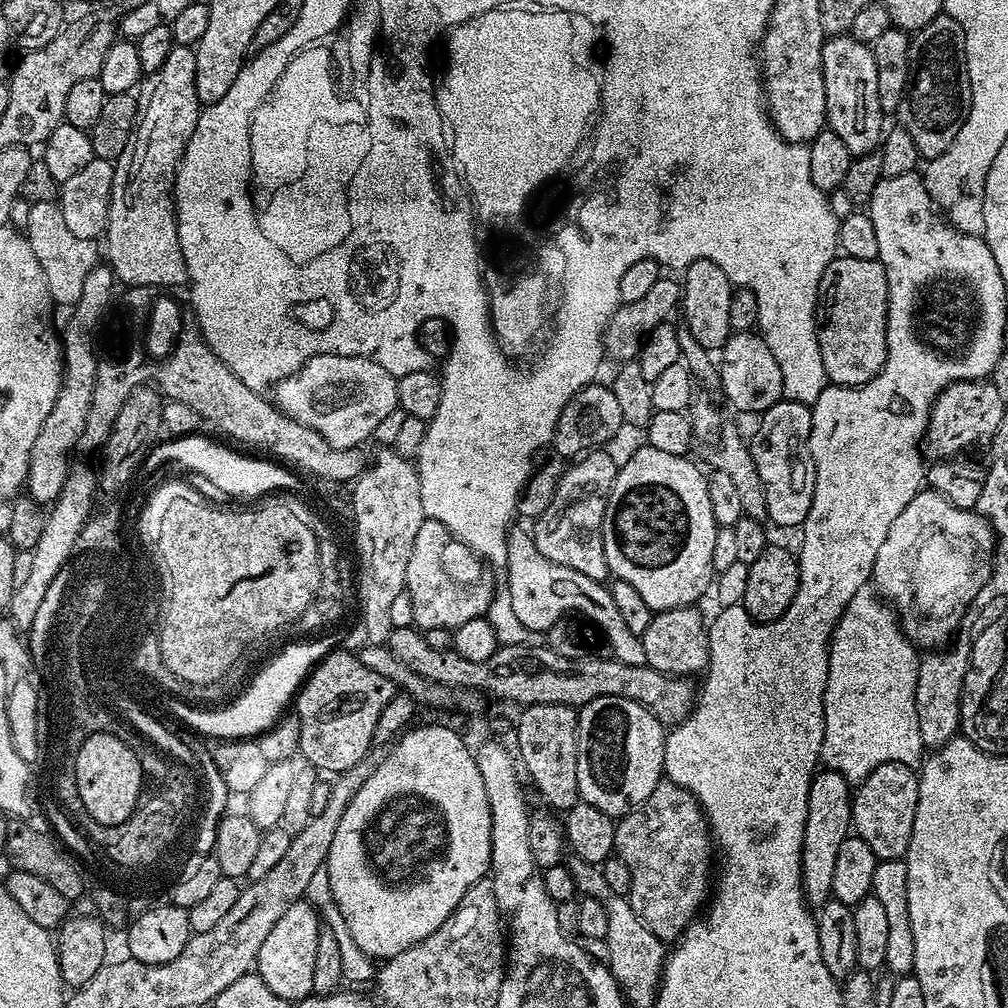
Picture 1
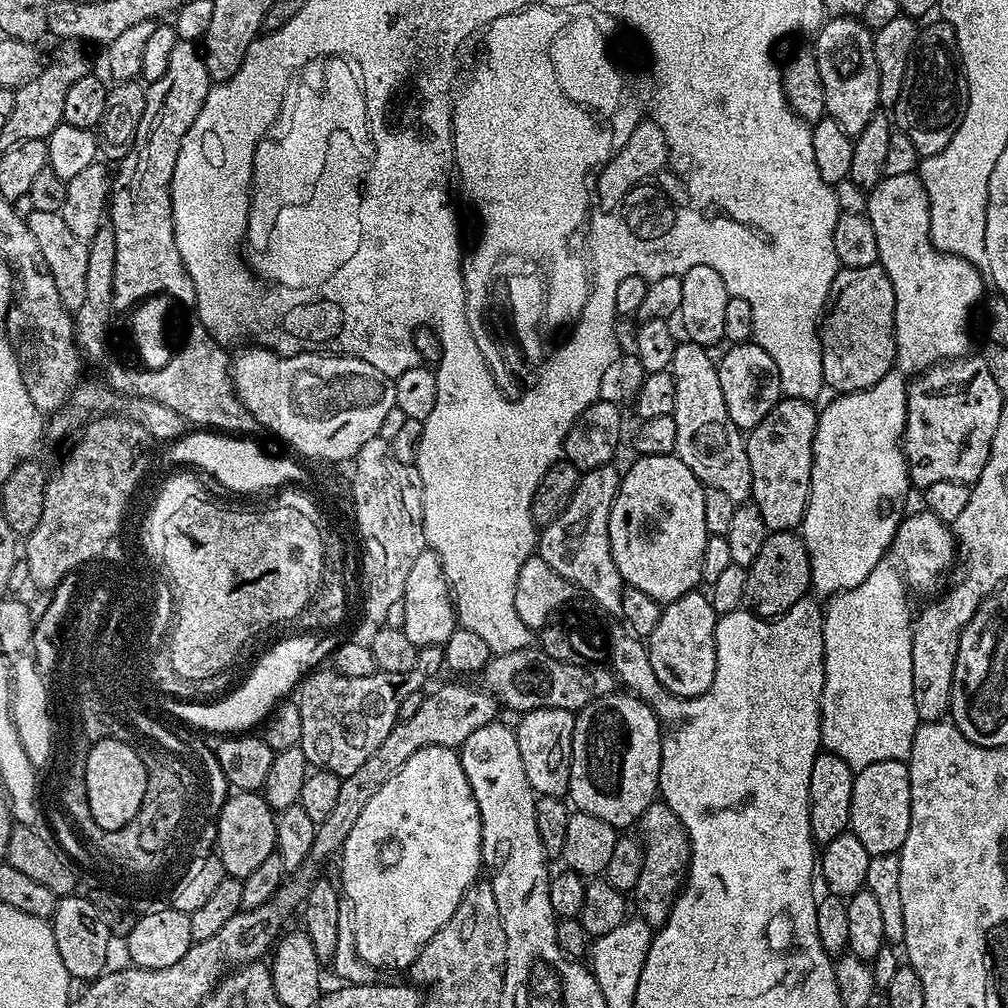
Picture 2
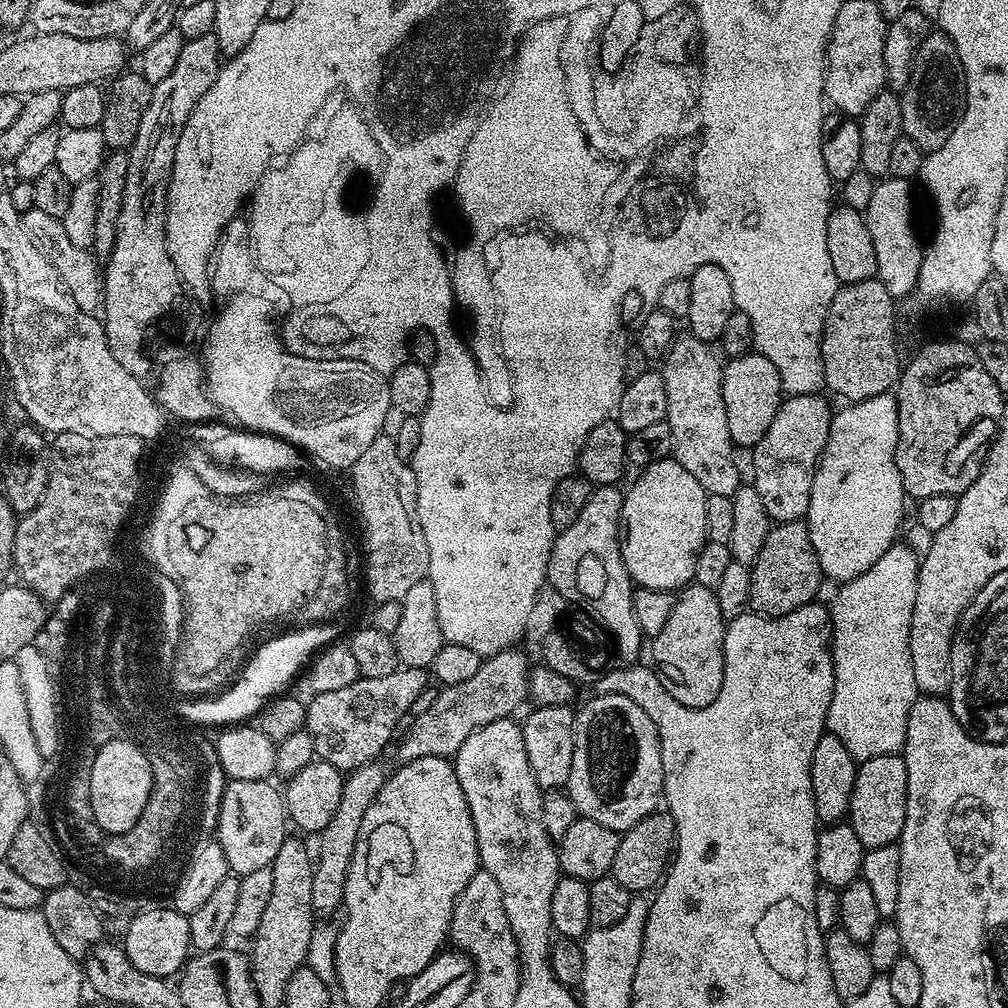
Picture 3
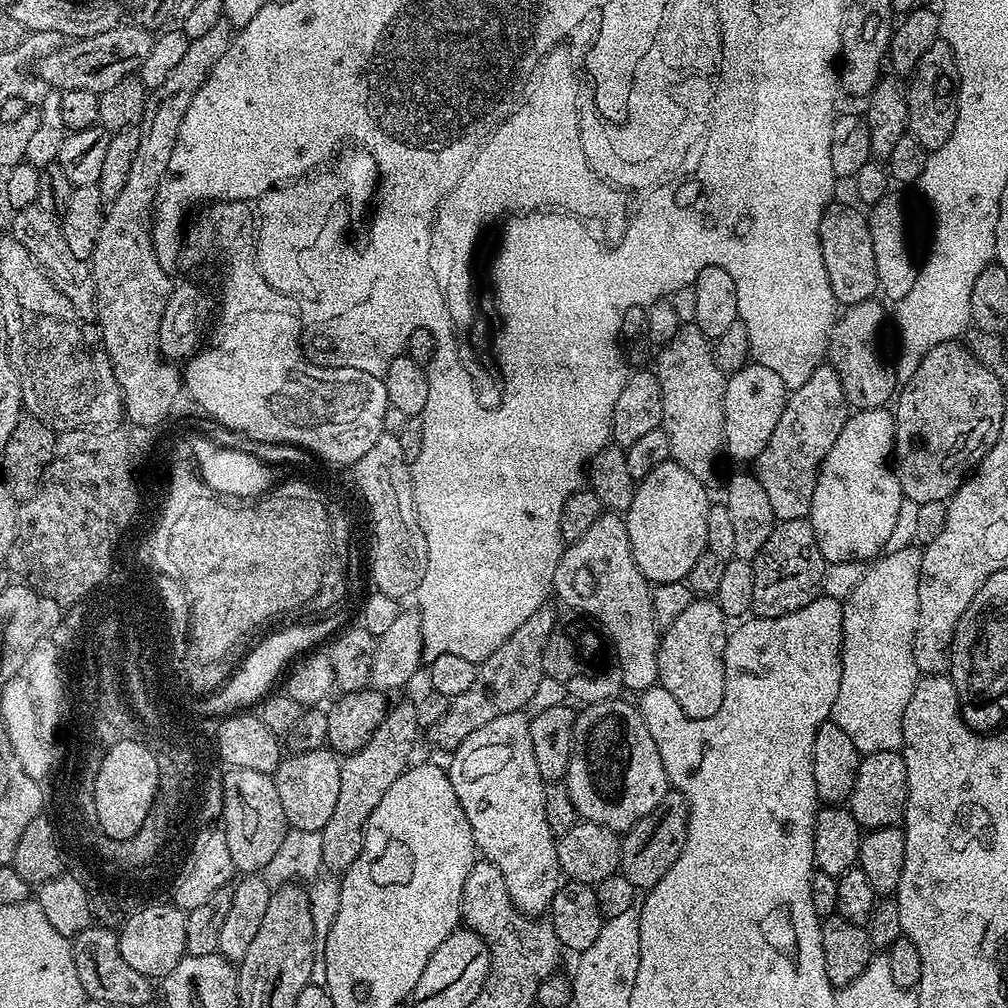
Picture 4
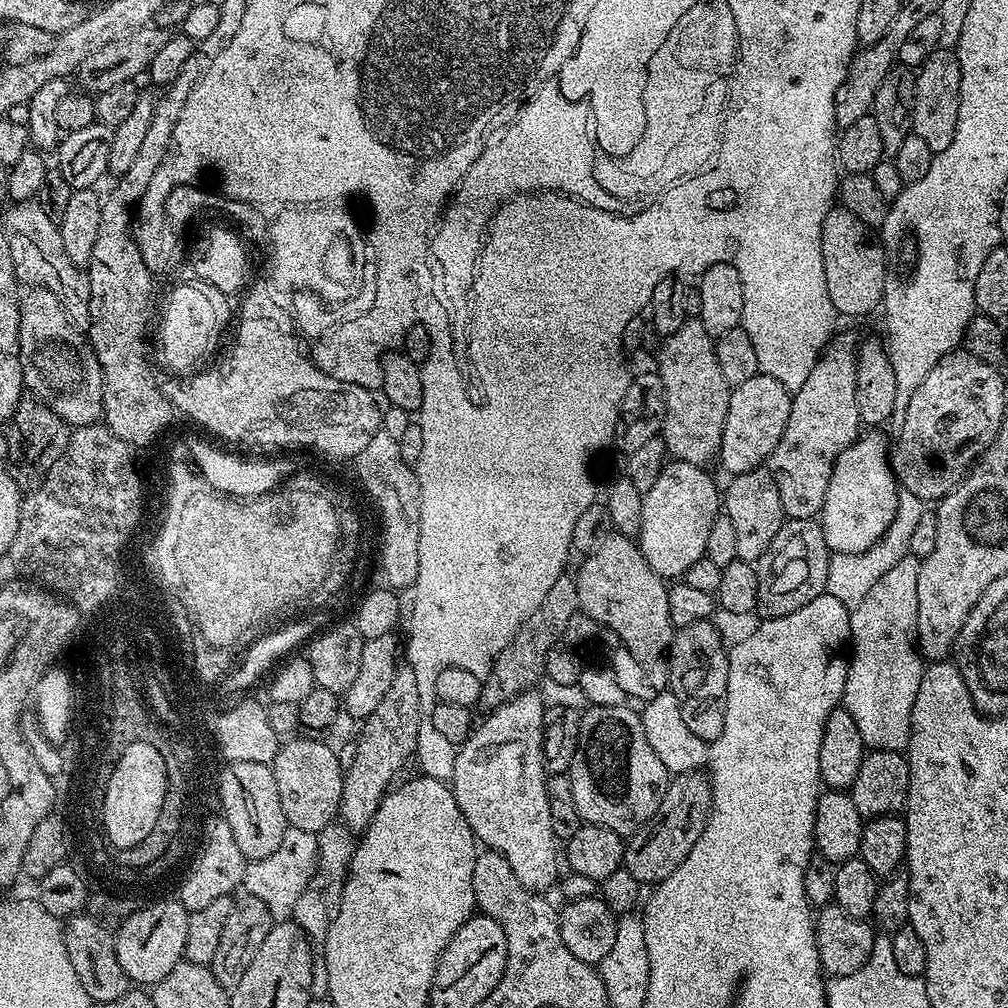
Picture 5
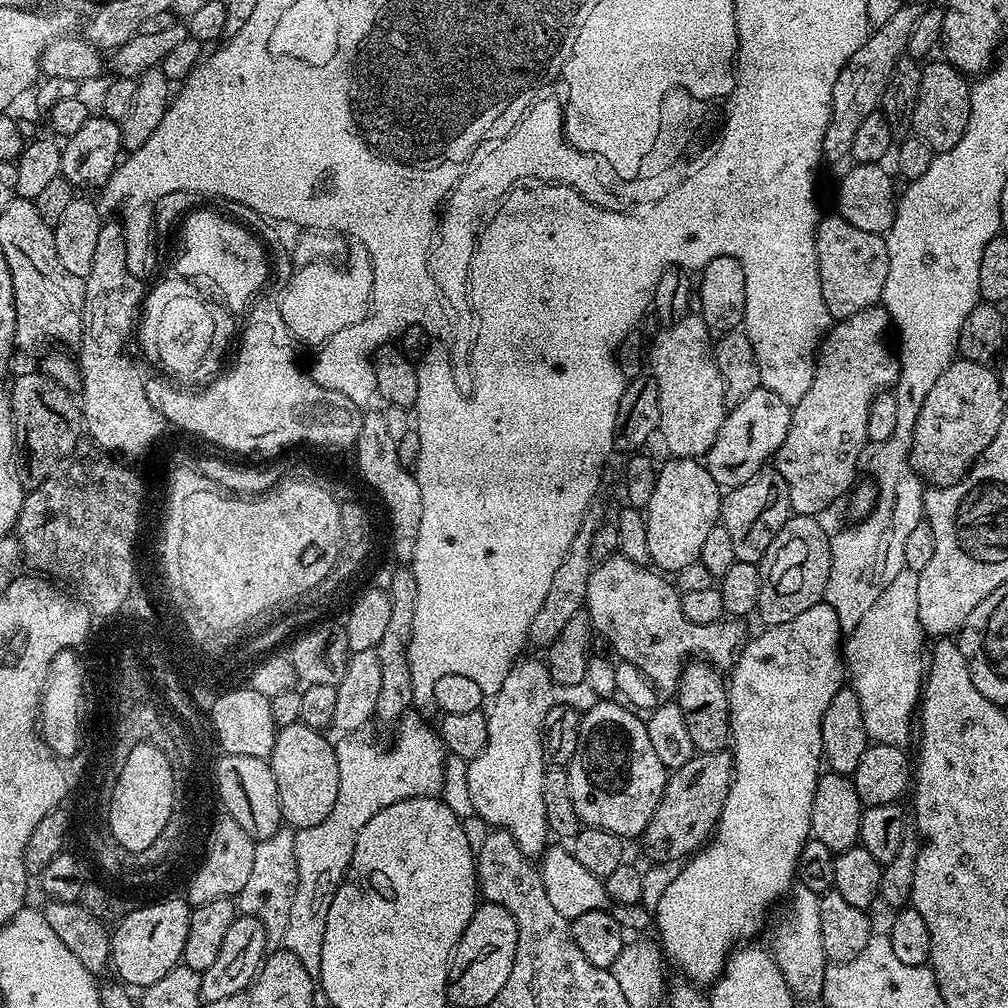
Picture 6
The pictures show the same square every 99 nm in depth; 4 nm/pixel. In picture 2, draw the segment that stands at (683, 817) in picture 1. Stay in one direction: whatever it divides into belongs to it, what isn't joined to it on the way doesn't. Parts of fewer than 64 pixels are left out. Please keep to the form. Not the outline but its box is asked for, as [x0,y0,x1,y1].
[634,802,688,926]

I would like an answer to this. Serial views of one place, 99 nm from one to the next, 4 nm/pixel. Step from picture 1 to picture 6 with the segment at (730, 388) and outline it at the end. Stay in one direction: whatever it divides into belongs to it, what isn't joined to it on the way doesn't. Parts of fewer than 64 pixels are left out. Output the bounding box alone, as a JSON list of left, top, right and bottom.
[706,386,793,490]

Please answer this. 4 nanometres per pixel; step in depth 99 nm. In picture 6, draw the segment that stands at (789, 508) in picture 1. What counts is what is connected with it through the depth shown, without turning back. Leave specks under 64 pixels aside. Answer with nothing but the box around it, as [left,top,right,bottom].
[774,306,900,517]

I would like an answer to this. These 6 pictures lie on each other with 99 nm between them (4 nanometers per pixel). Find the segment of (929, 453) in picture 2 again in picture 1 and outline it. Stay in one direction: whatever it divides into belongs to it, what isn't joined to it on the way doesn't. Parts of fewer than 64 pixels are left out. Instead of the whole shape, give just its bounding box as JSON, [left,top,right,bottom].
[926,379,1006,458]

